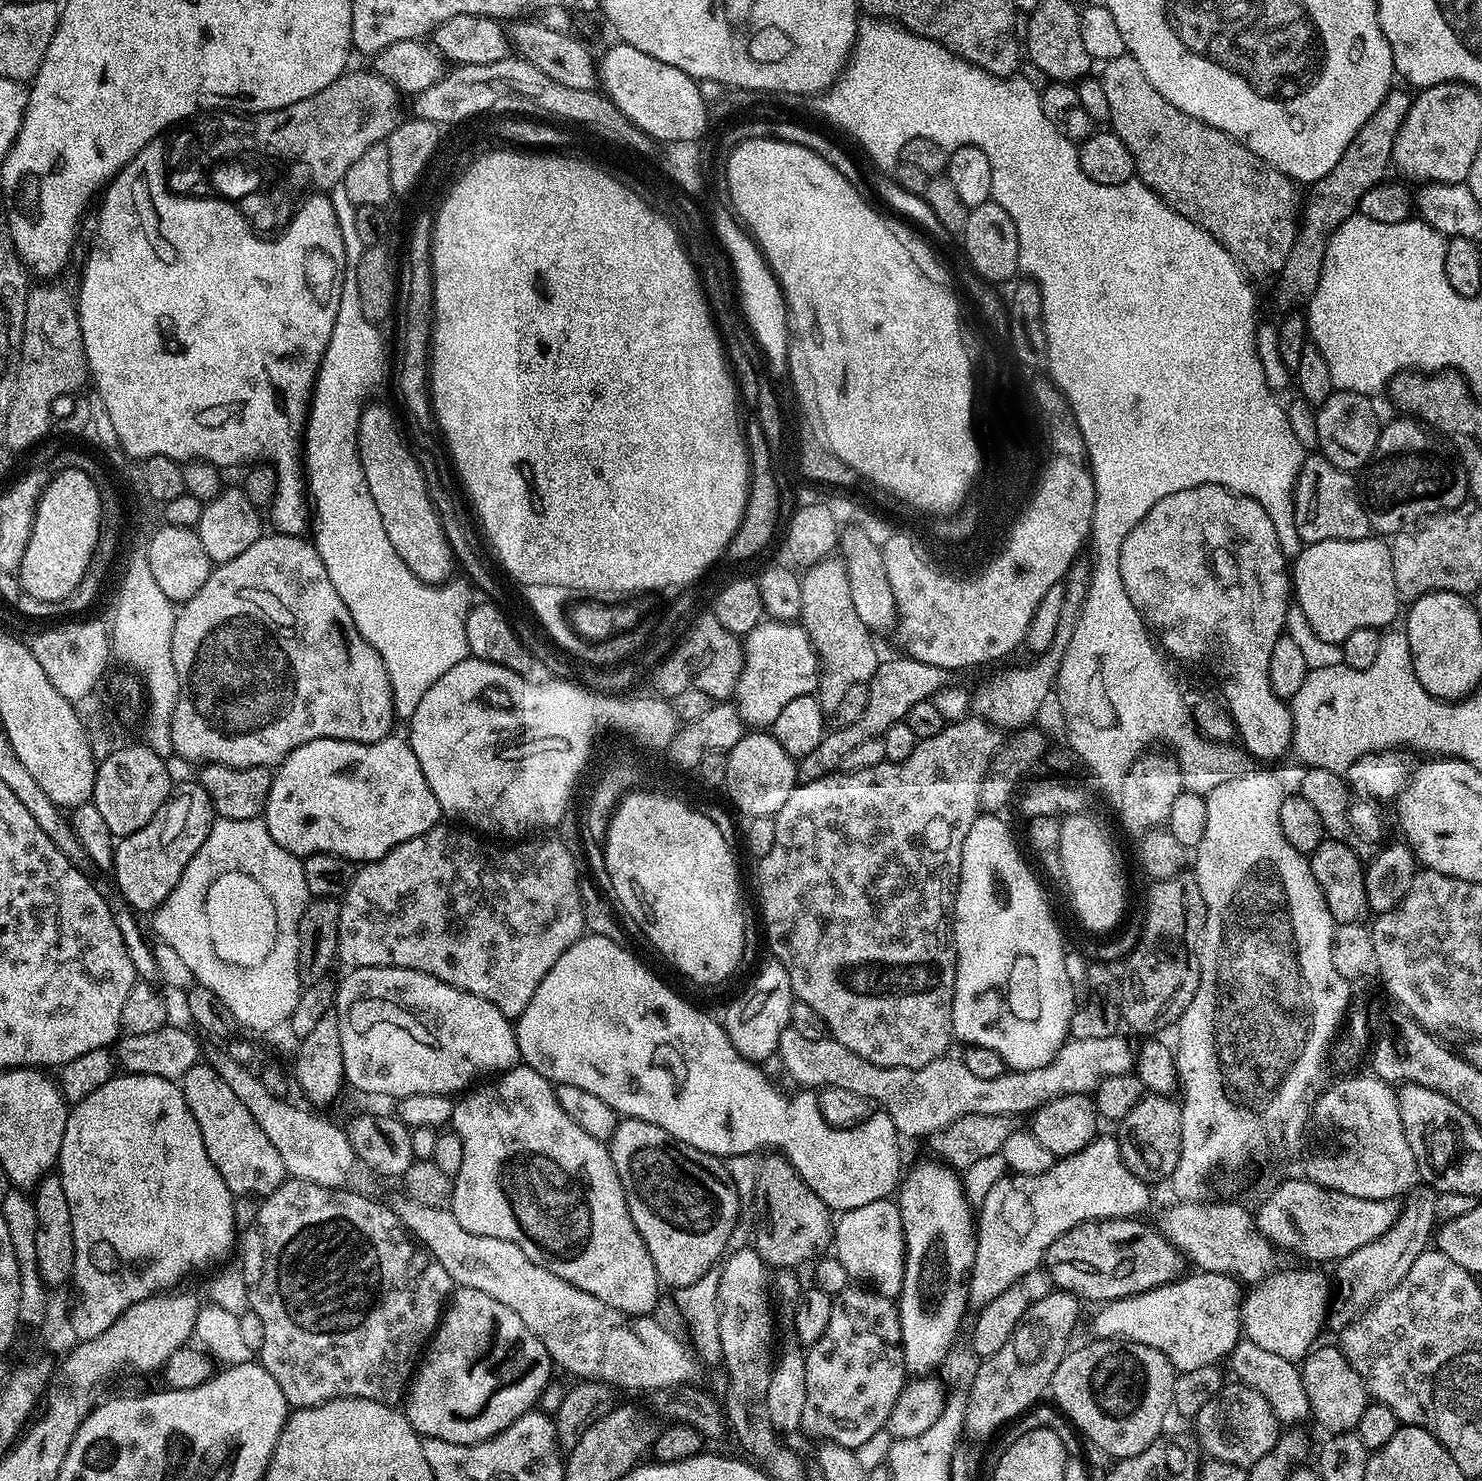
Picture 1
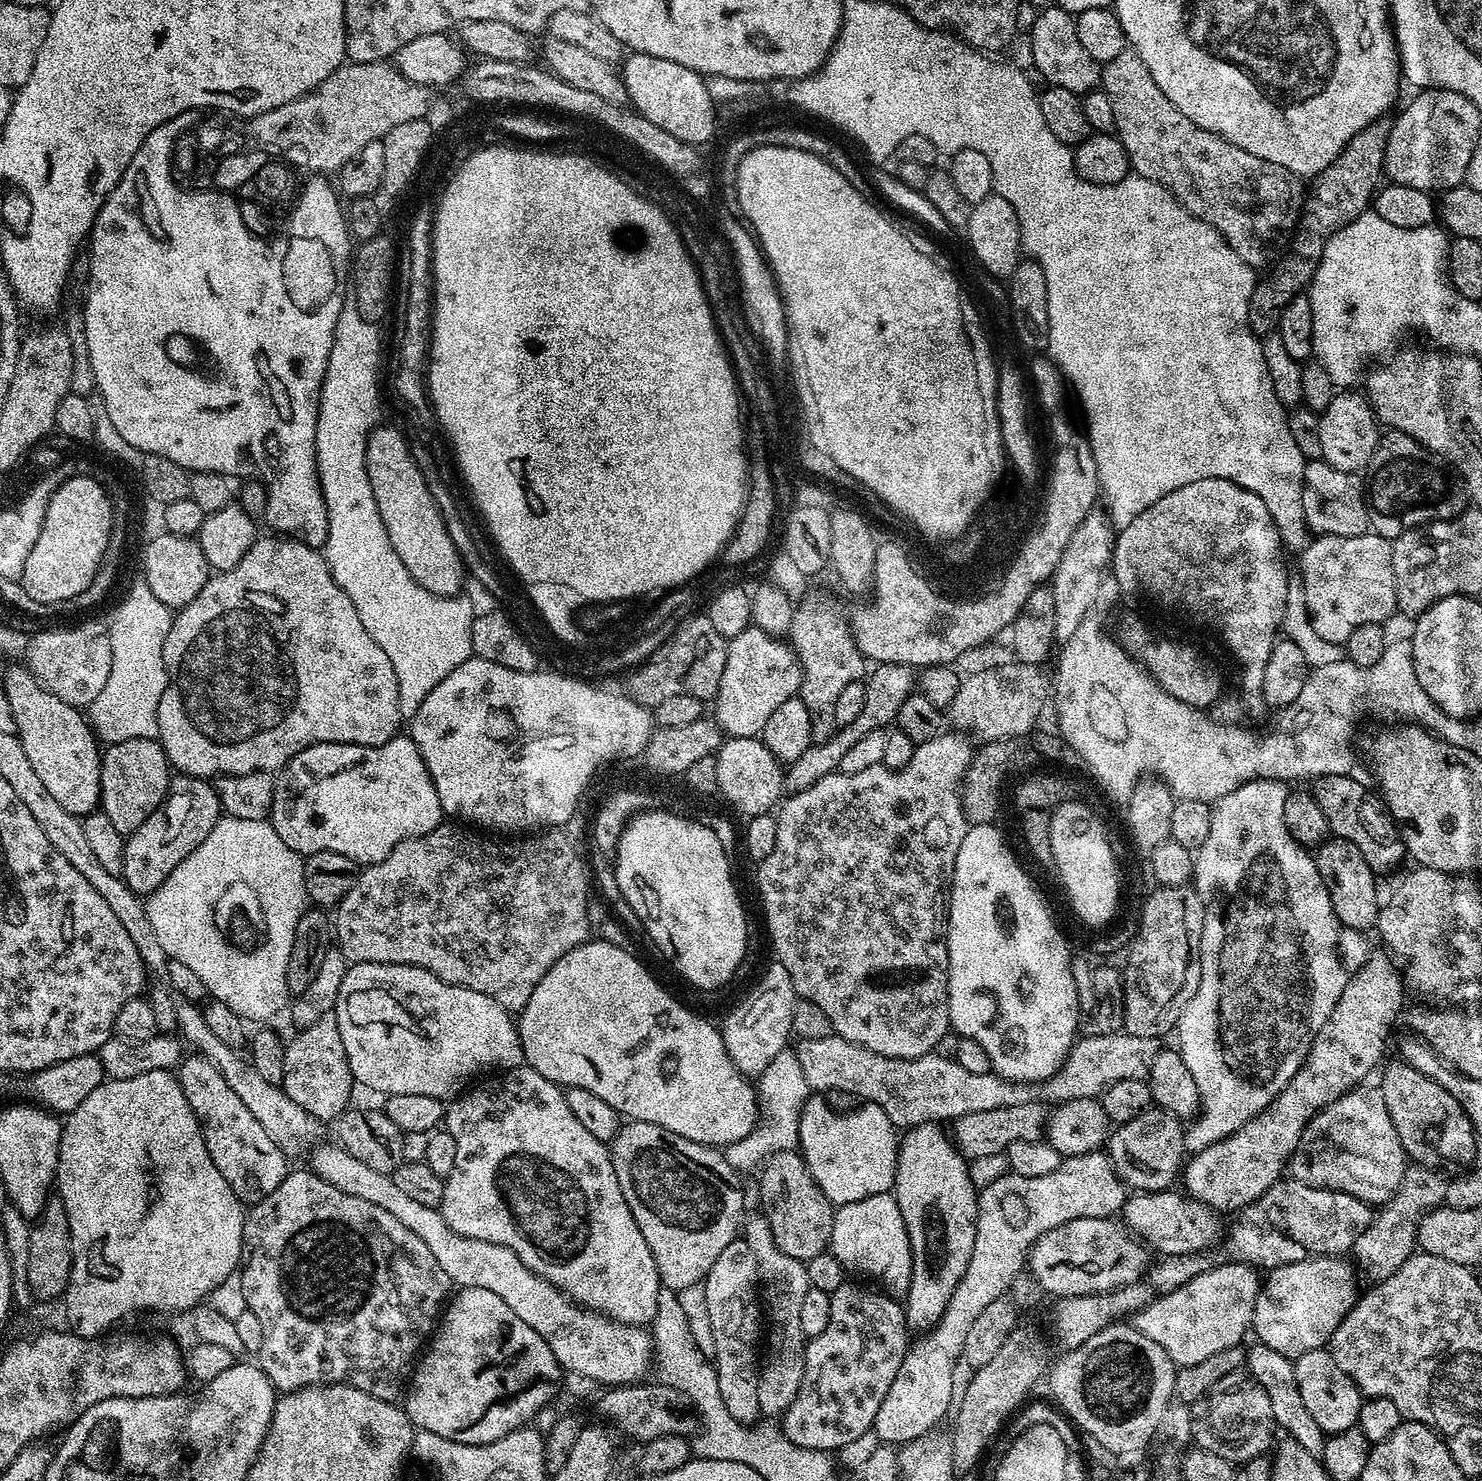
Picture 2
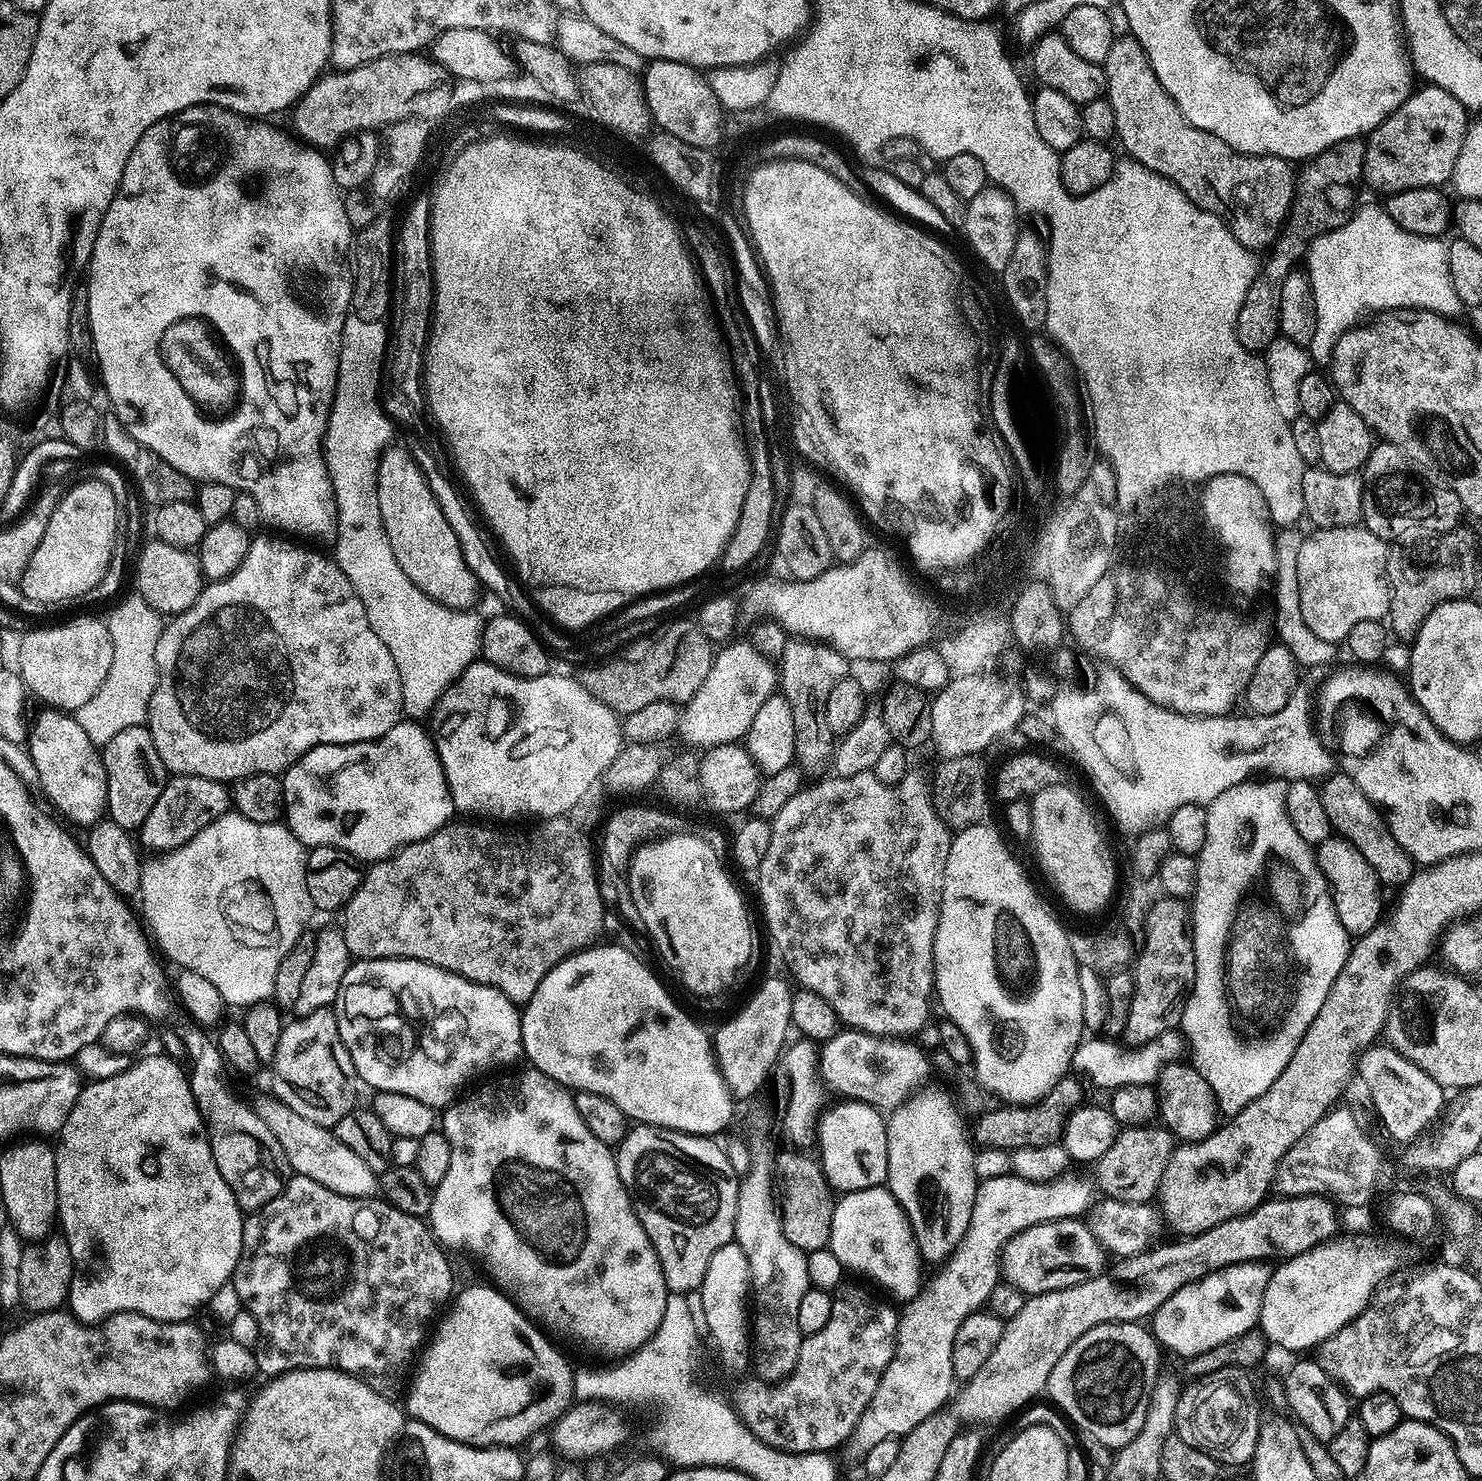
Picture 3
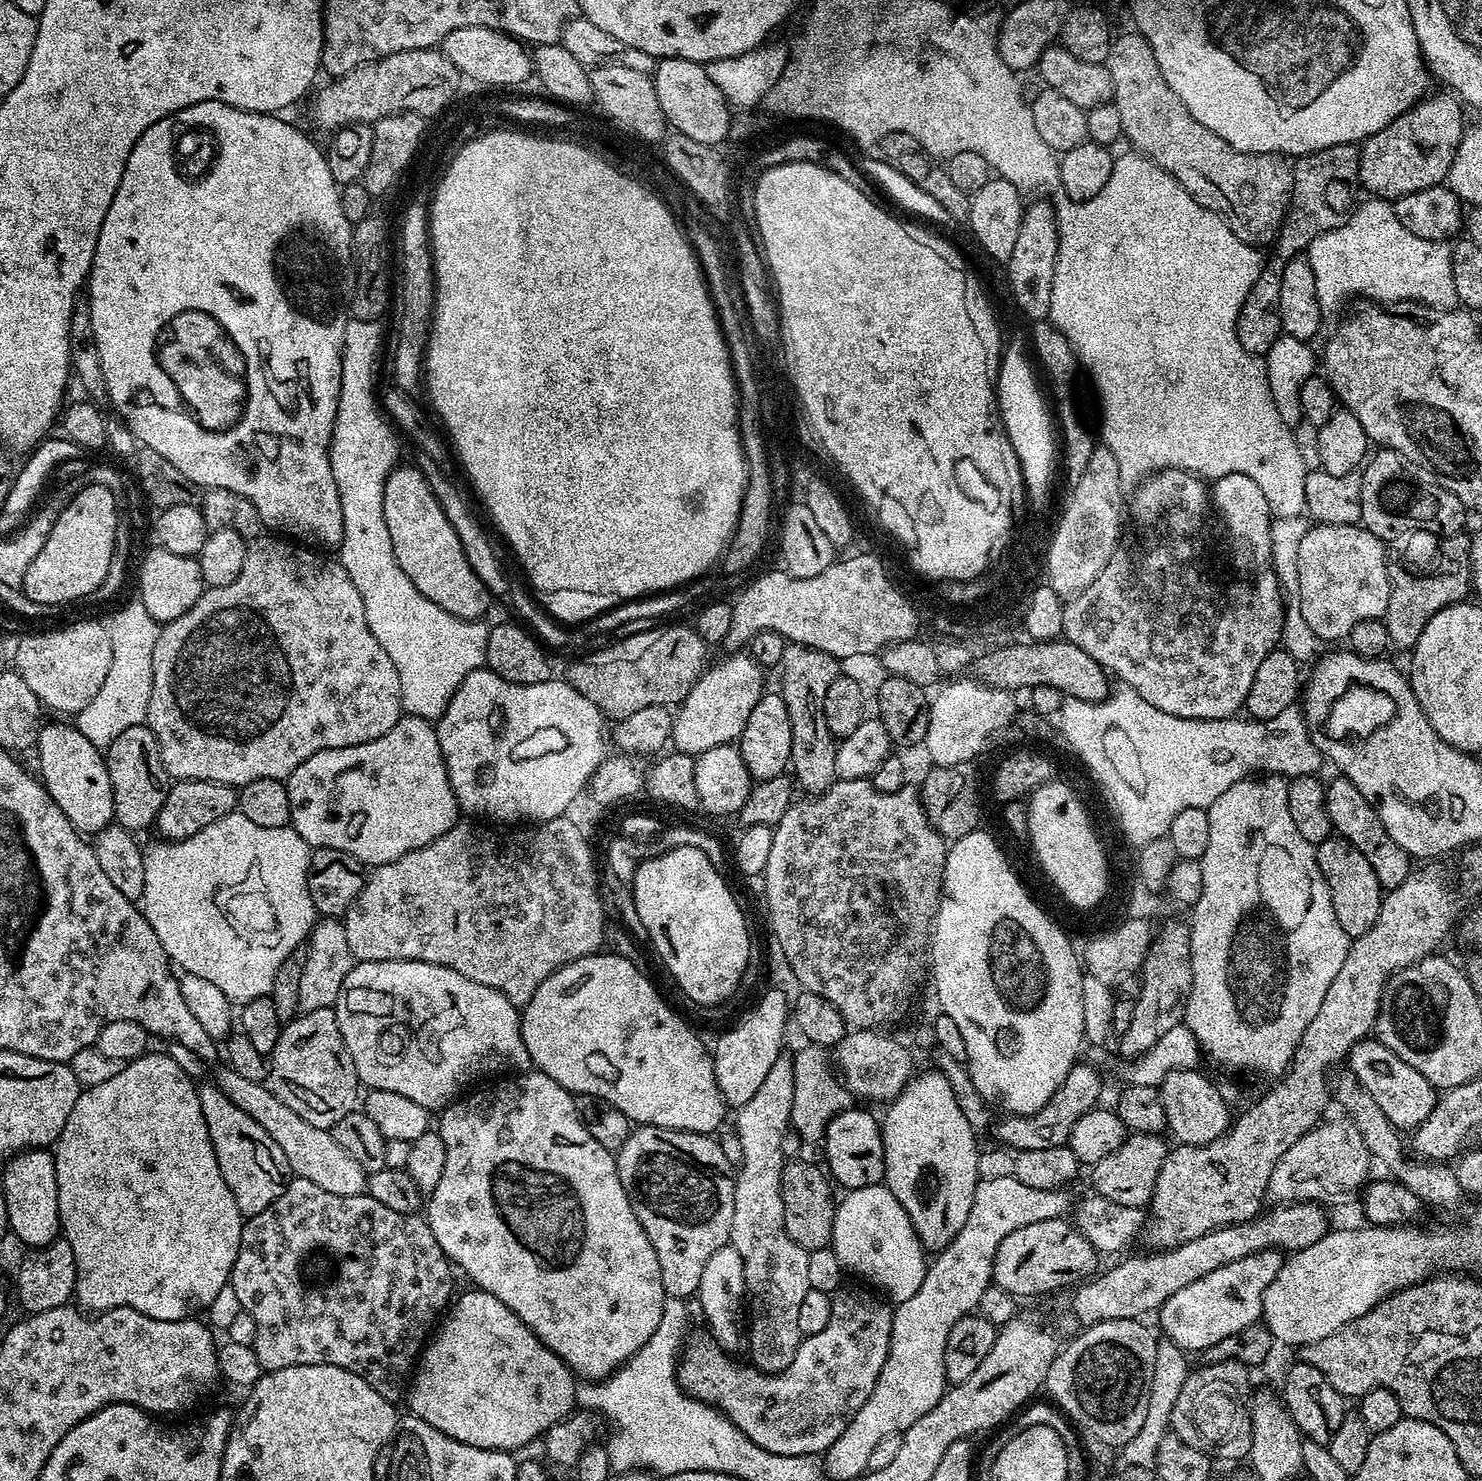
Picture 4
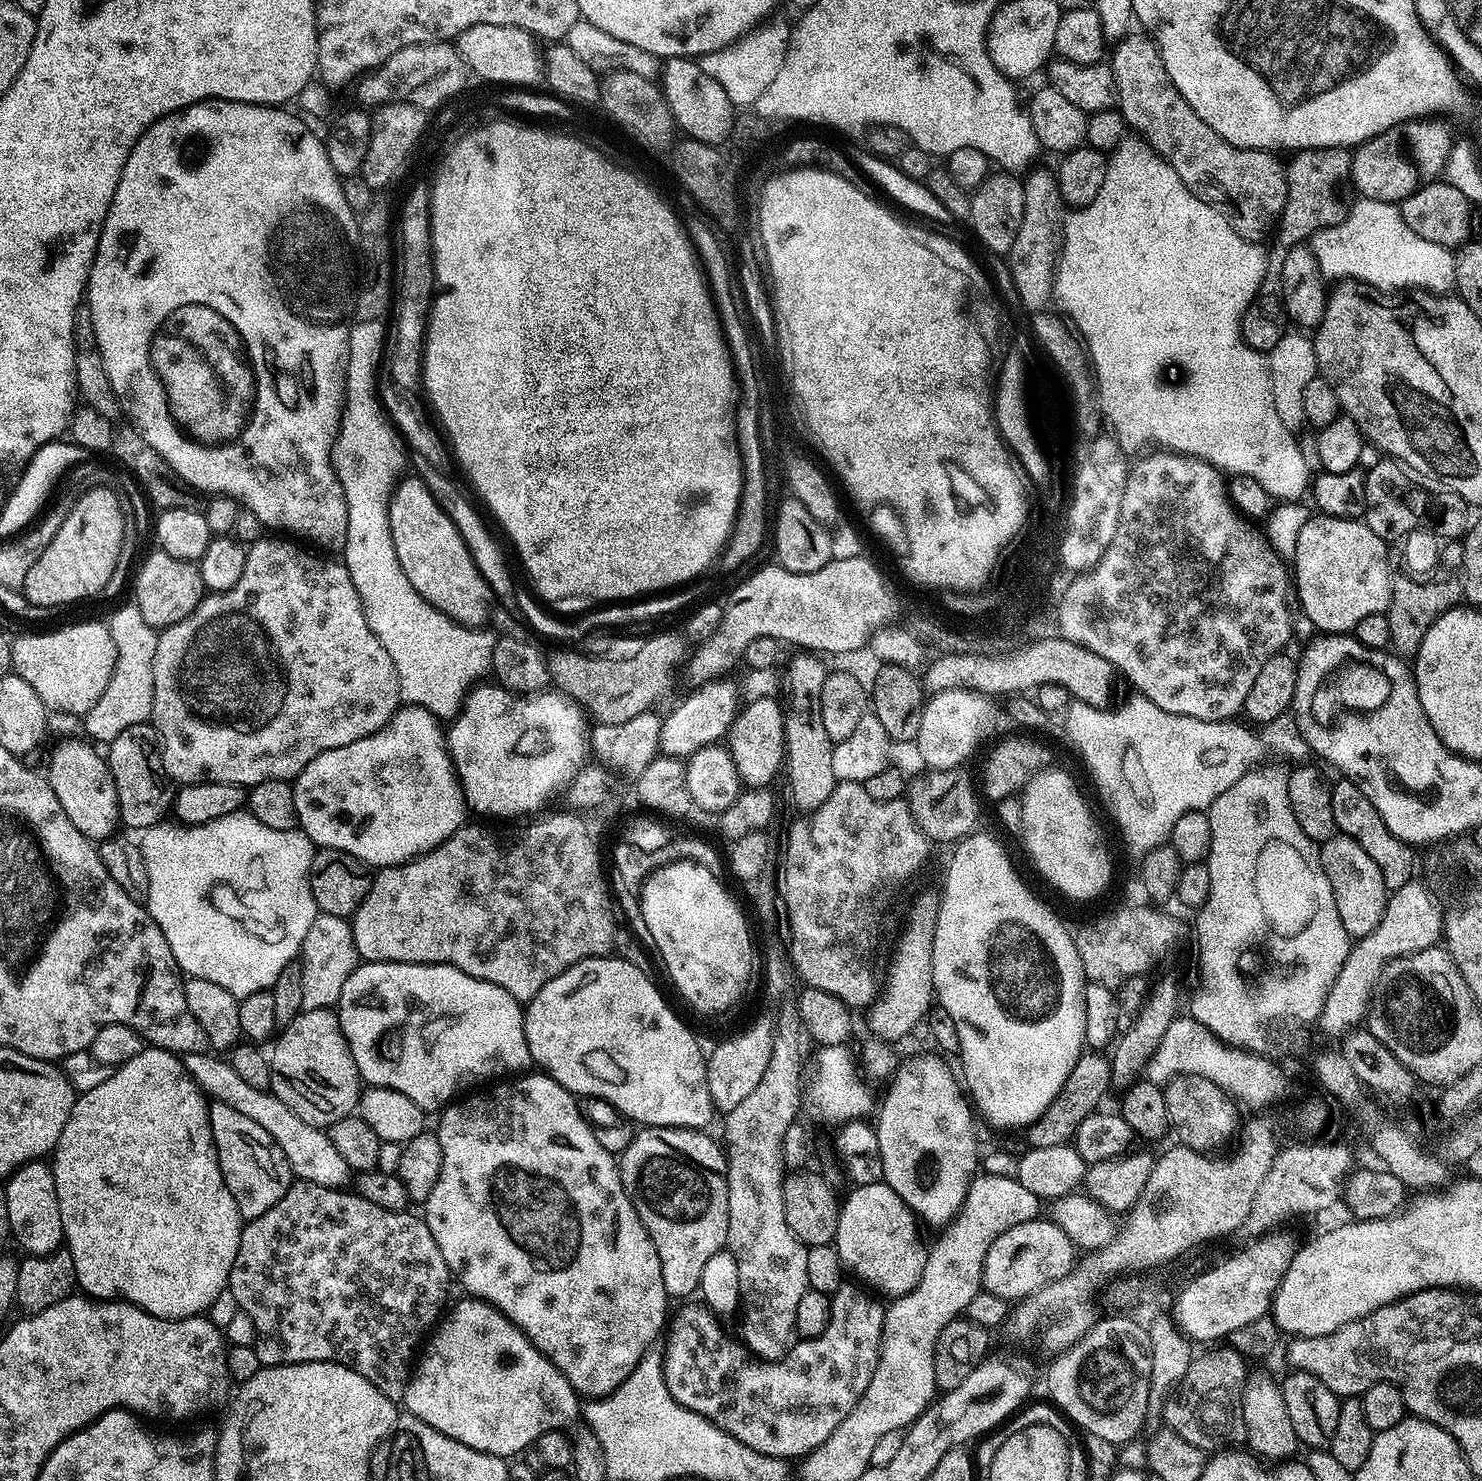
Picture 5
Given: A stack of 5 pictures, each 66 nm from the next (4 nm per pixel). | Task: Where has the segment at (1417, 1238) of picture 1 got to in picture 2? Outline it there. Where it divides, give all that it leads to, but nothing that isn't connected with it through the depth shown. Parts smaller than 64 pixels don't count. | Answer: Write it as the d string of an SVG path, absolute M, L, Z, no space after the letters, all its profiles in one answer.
M1412 1166L1404 1174L1404 1181L1390 1199L1373 1215L1370 1226L1354 1242L1351 1255L1356 1256L1354 1264L1368 1279L1368 1282L1379 1282L1393 1276L1414 1255L1418 1248L1416 1229L1426 1213L1444 1204L1444 1195L1448 1180L1440 1177L1439 1171L1427 1166Z

